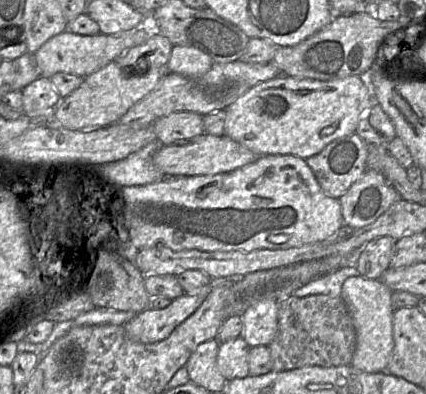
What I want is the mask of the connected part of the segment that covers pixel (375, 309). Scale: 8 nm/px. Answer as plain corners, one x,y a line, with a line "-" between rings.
352,276
342,285
340,297
346,304
356,329
356,349
350,365
361,371
382,372
389,362
394,348
393,313
395,309
391,295
392,290
380,279

